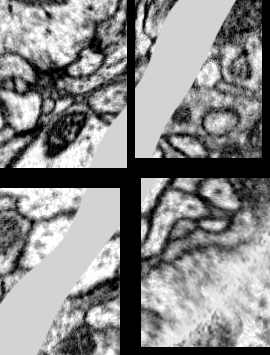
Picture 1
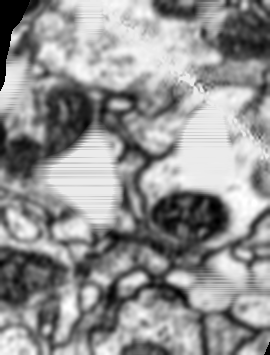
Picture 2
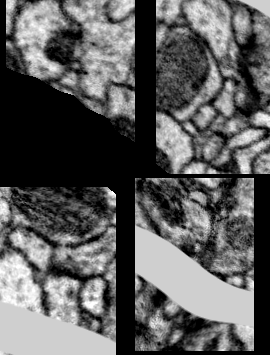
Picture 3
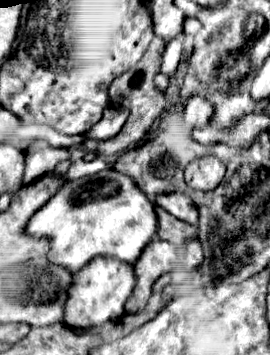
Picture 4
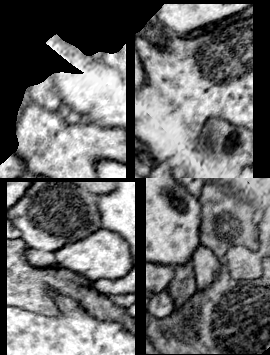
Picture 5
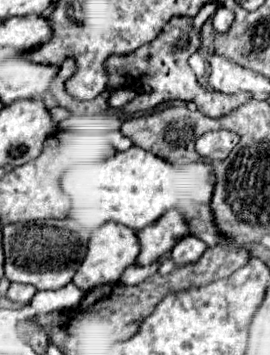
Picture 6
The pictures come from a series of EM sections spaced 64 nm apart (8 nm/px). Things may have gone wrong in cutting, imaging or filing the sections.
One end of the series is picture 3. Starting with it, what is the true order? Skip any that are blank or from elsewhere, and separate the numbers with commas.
3, 6, 5, 4, 1, 2

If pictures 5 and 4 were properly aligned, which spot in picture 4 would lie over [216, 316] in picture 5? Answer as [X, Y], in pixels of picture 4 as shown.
[236, 226]

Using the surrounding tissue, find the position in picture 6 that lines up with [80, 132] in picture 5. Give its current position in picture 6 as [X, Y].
[14, 175]

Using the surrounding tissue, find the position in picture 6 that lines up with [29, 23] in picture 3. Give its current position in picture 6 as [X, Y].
[33, 112]

